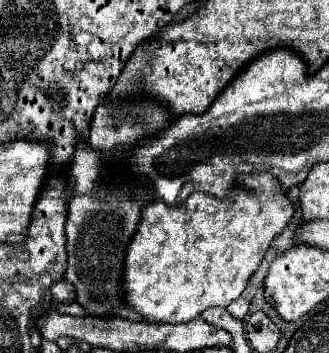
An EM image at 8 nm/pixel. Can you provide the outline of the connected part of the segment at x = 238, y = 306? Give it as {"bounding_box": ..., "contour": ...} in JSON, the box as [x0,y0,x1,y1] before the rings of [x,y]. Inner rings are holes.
{"bounding_box":[227,298,249,318],"contour":[[[237,298],[235,302],[231,302],[231,306],[227,306],[227,312],[231,312],[235,318],[243,318],[249,310],[249,300],[243,300],[243,298]]]}

